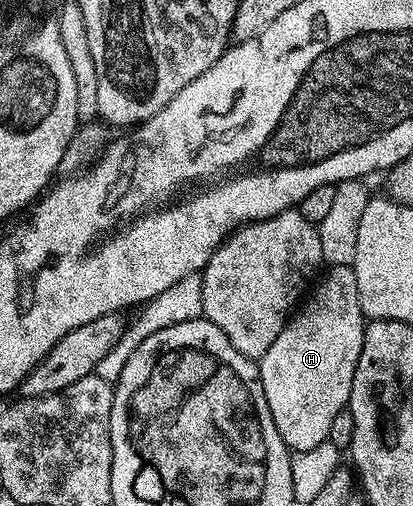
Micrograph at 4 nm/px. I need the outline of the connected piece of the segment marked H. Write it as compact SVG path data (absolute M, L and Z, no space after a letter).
M347 265L330 267L316 281L315 287L308 293L304 303L290 315L279 338L271 342L267 354L261 356L259 367L263 394L267 398L267 406L271 410L275 430L279 430L283 442L293 452L306 452L329 439L331 422L334 421L335 414L347 408L351 382L355 378L355 366L359 362L359 354L363 346L366 323L367 317L361 309L359 286L352 267Z

